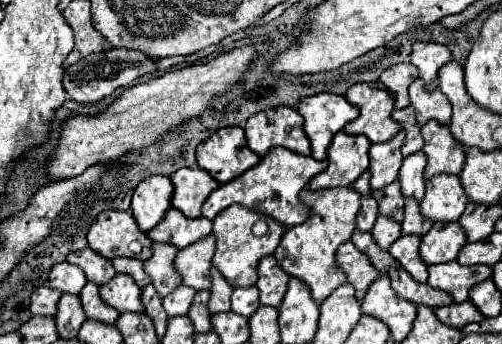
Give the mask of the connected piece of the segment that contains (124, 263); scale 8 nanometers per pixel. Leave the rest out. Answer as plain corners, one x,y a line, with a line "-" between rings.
116,257
116,259
112,259
112,263
114,263
114,267
116,267
118,273
132,275
134,281
138,283
138,287
146,287
146,285
152,283
150,277
144,271
144,263
142,261
138,261
134,257

